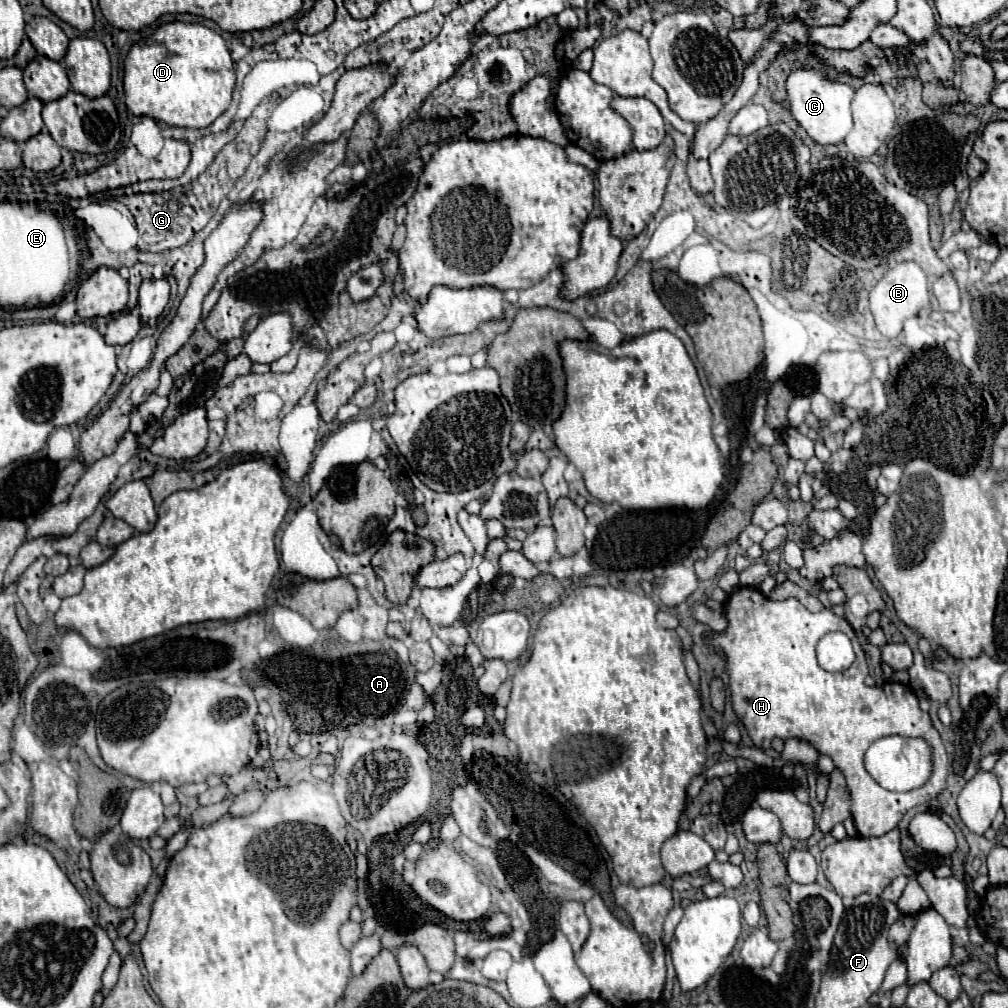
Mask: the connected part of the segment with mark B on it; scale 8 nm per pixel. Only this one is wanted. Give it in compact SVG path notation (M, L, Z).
M900 262L894 268L890 268L870 292L870 310L874 314L878 330L886 338L896 338L902 332L902 326L908 318L916 316L922 308L930 308L930 306L932 306L932 298L928 288L928 276L914 262Z

